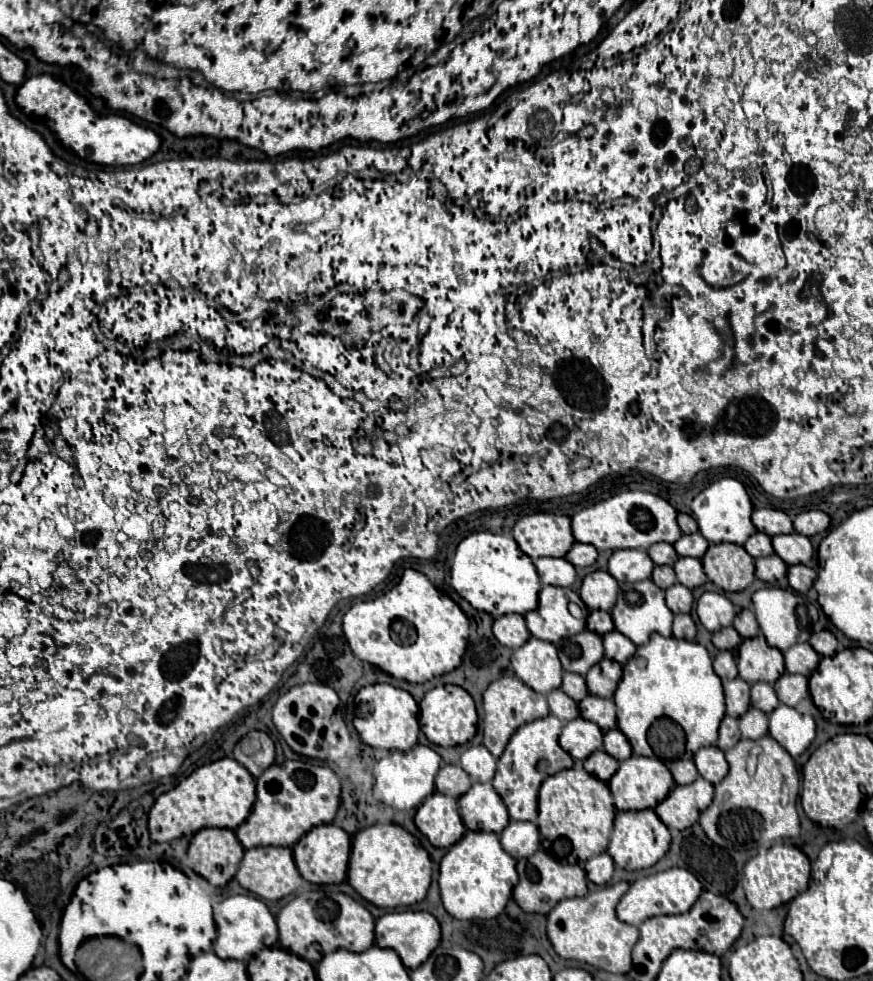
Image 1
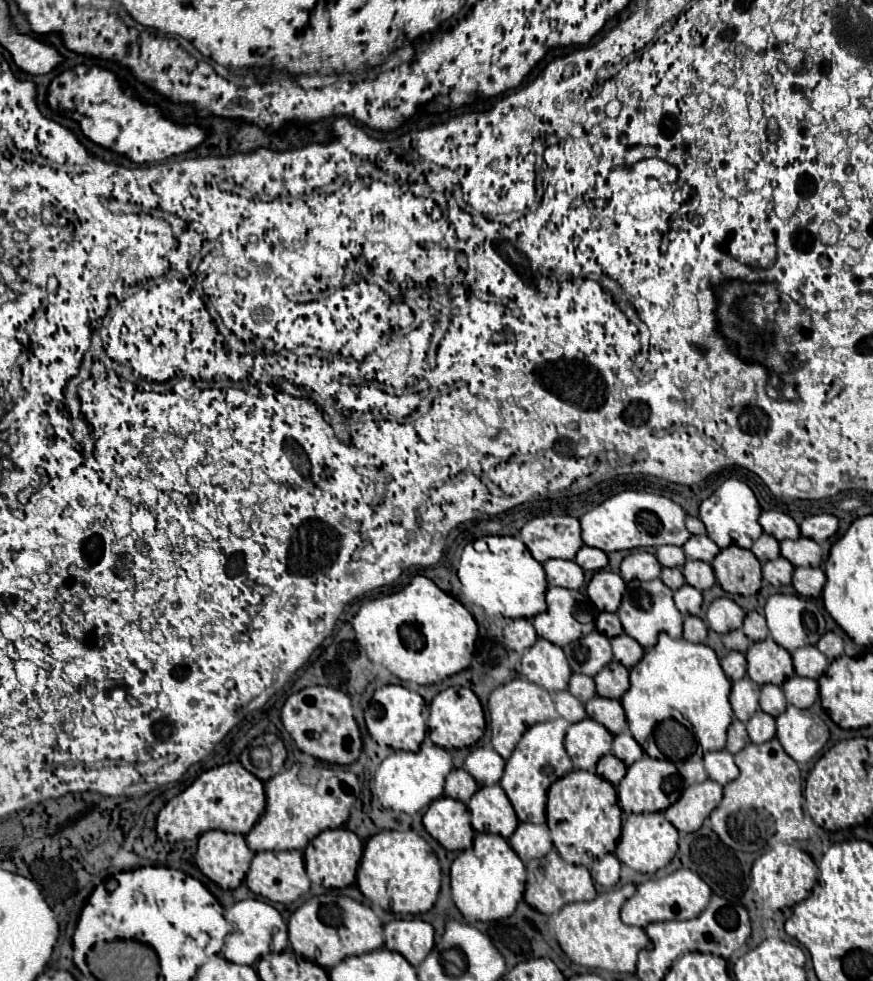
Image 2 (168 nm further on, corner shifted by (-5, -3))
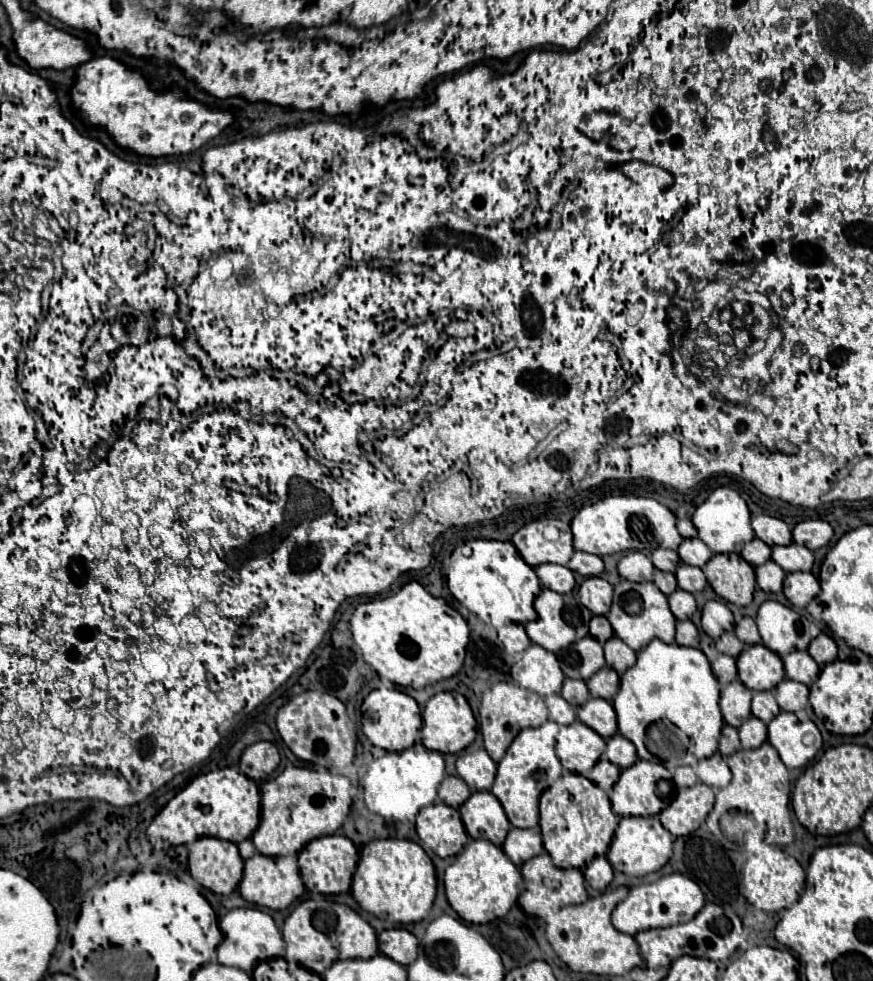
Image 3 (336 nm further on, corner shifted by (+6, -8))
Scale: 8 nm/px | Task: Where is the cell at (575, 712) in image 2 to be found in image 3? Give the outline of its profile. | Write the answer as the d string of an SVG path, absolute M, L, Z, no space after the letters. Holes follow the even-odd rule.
M559 694L547 696L545 698L547 710L549 710L549 718L557 724L573 724L575 722L575 712L571 708L569 702L565 702L565 698L561 698Z

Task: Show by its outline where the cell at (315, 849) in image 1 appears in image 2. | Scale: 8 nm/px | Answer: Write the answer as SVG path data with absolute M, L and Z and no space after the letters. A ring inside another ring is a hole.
M344 827L328 829L328 831L316 835L304 851L306 871L312 879L312 883L328 887L328 889L344 889L348 885L354 885L356 871L360 867L360 857L362 857L362 841L358 839L356 833L352 833Z

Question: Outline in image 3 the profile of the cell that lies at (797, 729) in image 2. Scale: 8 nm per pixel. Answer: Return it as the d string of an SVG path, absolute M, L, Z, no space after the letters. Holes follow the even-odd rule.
M781 712L767 724L767 742L791 770L813 762L822 749L823 739L811 720L801 722L793 712Z

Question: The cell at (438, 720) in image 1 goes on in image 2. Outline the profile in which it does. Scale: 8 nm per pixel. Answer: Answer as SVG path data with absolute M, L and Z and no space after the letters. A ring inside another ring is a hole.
M448 687L434 697L430 705L430 717L428 717L428 735L438 747L444 747L444 749L472 747L484 735L484 729L486 729L484 711L472 689Z

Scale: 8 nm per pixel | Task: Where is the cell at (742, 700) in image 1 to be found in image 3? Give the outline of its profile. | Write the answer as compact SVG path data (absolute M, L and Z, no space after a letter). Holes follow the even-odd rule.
M733 680L729 686L721 690L719 706L723 720L729 726L739 728L751 716L751 696L753 692L747 686L743 686L739 680Z

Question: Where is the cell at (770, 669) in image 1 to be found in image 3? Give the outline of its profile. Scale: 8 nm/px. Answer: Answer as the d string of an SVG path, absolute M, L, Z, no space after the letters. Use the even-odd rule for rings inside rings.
M763 644L747 646L739 654L737 672L739 680L751 690L775 690L785 678L781 656Z

